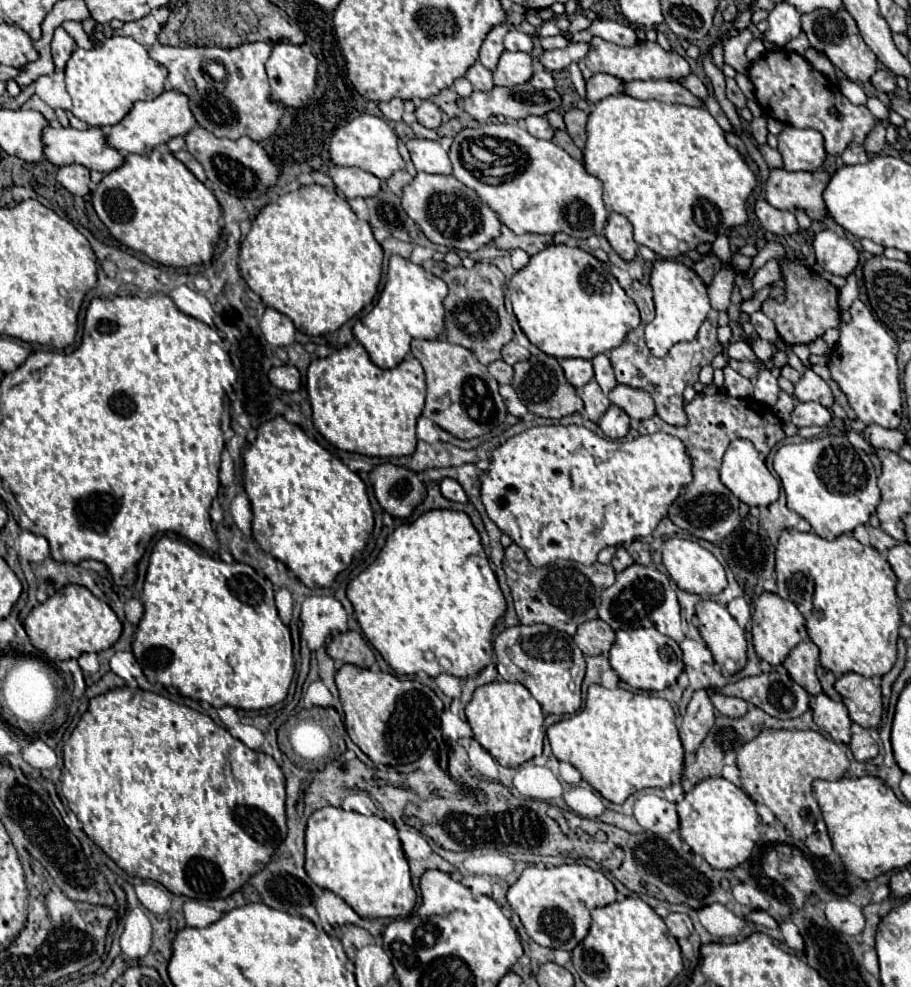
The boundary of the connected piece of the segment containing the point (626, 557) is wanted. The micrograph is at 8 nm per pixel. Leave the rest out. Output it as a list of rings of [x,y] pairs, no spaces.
[[[620,546],[618,550],[616,550],[616,554],[614,554],[614,560],[612,560],[612,568],[616,570],[616,572],[620,572],[620,570],[624,570],[624,568],[628,568],[630,564],[632,564],[634,560],[632,560],[632,556]]]

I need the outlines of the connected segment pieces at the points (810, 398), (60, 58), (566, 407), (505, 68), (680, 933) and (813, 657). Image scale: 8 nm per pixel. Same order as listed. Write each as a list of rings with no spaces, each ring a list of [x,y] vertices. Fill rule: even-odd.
[[[806,370],[806,374],[794,386],[794,398],[800,402],[820,402],[826,408],[830,408],[834,404],[830,386],[812,370]]]
[[[62,26],[56,28],[54,38],[52,38],[52,56],[54,56],[56,68],[64,68],[66,66],[66,60],[70,58],[74,46],[76,46],[76,42],[70,38],[70,34]]]
[[[532,348],[532,356],[526,362],[514,364],[514,382],[512,382],[518,398],[526,404],[526,408],[544,418],[564,418],[584,410],[582,400],[576,396],[574,386],[566,380],[562,366],[556,358]]]
[[[502,52],[494,74],[496,86],[524,84],[534,74],[534,58],[528,52]]]
[[[670,914],[666,918],[666,926],[676,938],[688,938],[690,936],[690,918],[684,914]]]
[[[800,642],[786,658],[784,668],[788,670],[790,678],[800,684],[808,694],[816,696],[822,692],[820,680],[816,676],[816,666],[818,666],[818,654],[820,650],[816,648],[814,642]]]

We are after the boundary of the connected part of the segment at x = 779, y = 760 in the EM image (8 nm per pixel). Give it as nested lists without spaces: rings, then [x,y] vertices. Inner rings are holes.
[[[762,730],[738,752],[742,790],[754,802],[766,804],[784,828],[798,840],[806,840],[812,832],[826,831],[822,812],[810,790],[812,782],[816,778],[840,780],[848,766],[850,762],[838,744],[814,730]]]

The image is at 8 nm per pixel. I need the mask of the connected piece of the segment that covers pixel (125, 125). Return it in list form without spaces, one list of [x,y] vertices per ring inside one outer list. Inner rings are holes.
[[[166,90],[150,102],[136,102],[128,116],[110,128],[108,144],[124,154],[148,154],[154,146],[172,140],[174,136],[186,136],[196,126],[196,118],[188,108],[188,96],[184,92]]]

